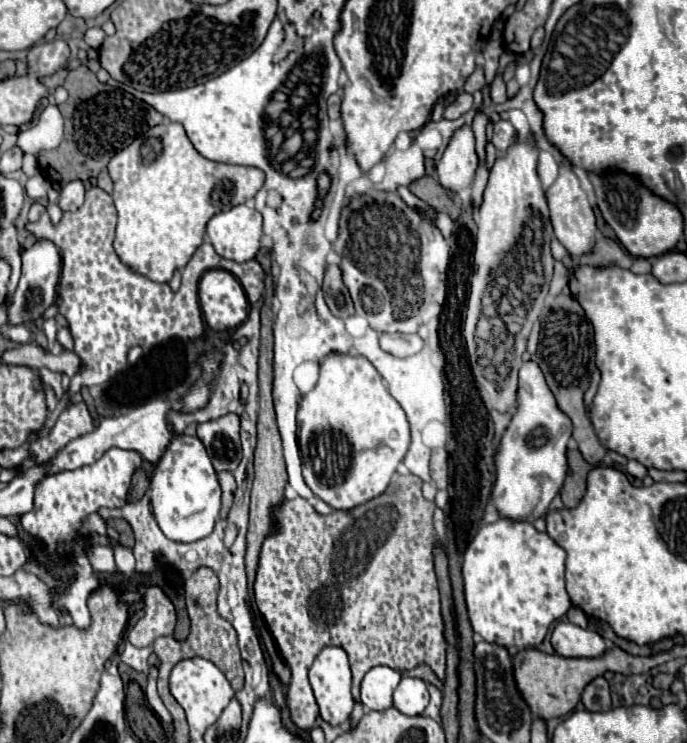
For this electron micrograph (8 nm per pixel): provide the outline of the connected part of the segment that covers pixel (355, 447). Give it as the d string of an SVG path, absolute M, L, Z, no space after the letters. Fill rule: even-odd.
M328 355L320 365L318 385L306 393L298 409L298 447L302 457L302 473L306 485L316 497L328 503L336 511L348 511L356 505L364 505L370 499L384 493L390 485L396 467L404 459L410 447L410 427L404 409L394 401L382 383L374 365L362 357Z

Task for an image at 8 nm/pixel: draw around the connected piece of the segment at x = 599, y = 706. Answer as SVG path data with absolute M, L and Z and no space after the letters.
M604 677L592 679L582 691L582 703L588 711L608 711L610 709L610 689Z

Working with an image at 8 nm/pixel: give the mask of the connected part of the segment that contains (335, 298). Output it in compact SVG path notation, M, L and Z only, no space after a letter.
M328 265L326 277L324 277L324 295L326 303L330 305L332 313L340 319L354 315L354 305L350 299L350 293L342 281L342 273L338 265Z

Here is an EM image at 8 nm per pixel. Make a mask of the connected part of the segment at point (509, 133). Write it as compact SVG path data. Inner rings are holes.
M498 121L494 123L494 135L492 135L492 143L498 151L508 151L508 147L516 141L516 129L512 127L510 121Z

